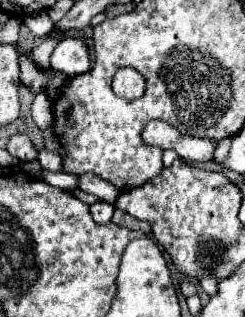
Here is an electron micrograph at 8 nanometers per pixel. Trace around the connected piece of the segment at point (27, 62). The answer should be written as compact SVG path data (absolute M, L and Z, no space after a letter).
M26 55L20 57L20 83L26 85L34 95L42 93L48 85L48 79L44 79L42 71L38 71L38 67L32 65L32 59L28 59Z

